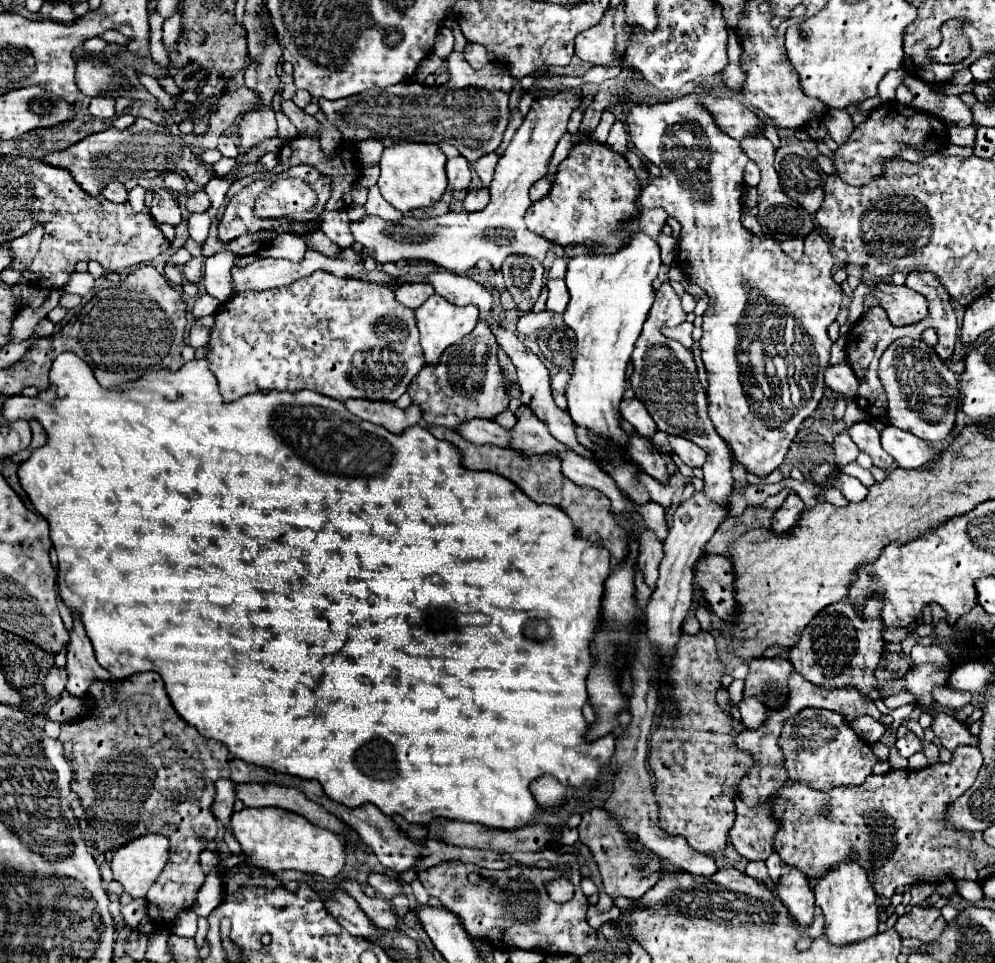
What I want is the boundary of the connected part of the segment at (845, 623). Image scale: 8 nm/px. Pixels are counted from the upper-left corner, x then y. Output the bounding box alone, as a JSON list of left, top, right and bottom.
[791,594,883,698]

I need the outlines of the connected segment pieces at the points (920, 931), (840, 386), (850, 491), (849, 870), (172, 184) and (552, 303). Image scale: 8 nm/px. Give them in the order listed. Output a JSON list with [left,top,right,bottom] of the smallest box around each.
[[895,908,947,942],[825,360,859,396],[821,468,867,500],[811,856,879,946],[165,172,187,194],[547,280,569,314]]

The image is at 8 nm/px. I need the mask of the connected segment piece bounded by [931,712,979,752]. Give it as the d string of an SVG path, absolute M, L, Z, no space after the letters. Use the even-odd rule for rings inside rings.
M933 712L933 730L941 738L943 748L955 750L957 746L979 746L979 738L969 732L969 728L957 720L955 716L949 716L945 712Z

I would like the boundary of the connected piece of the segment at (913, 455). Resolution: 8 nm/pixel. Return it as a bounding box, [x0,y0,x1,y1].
[881,426,939,468]

